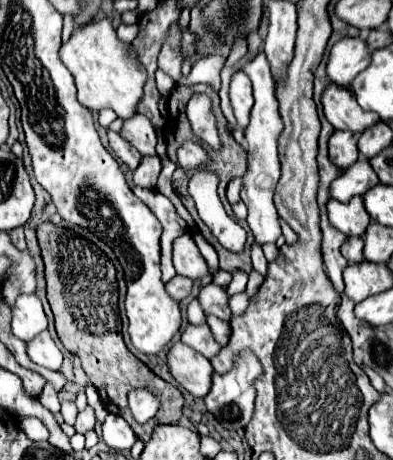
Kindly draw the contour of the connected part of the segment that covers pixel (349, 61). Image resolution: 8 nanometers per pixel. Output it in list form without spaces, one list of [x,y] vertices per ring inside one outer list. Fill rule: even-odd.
[[[343,37],[331,49],[327,75],[333,83],[349,87],[351,81],[357,77],[357,73],[361,73],[369,63],[371,63],[371,53],[363,39]]]

